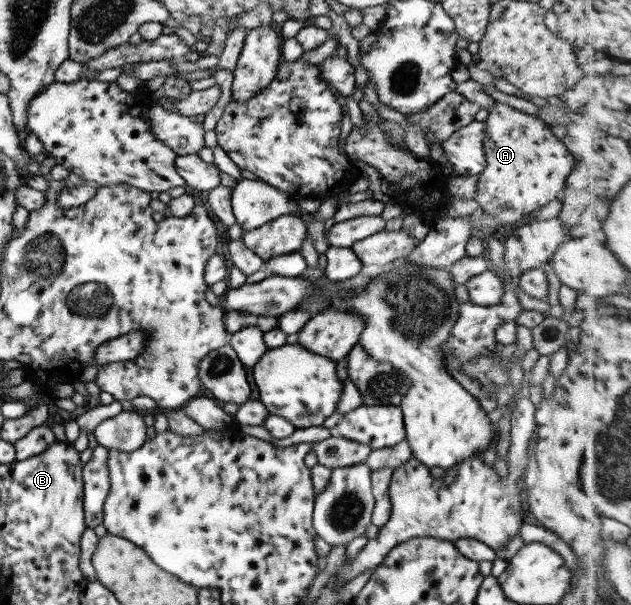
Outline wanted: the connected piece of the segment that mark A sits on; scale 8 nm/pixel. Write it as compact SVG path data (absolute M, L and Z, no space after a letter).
M496 101L486 111L488 116L483 121L482 140L485 166L478 174L473 199L478 203L479 211L489 215L497 225L510 225L522 215L560 197L577 153L575 144L565 134L560 132L554 137L550 133L542 123L542 116L526 115Z

